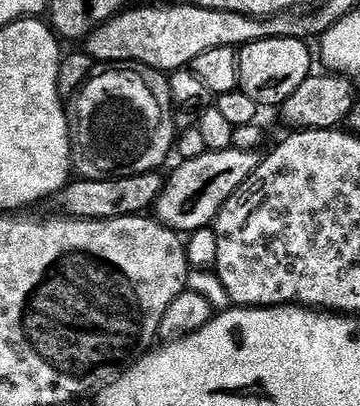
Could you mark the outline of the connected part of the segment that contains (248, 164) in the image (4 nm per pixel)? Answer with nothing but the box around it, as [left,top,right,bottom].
[155,147,261,234]

